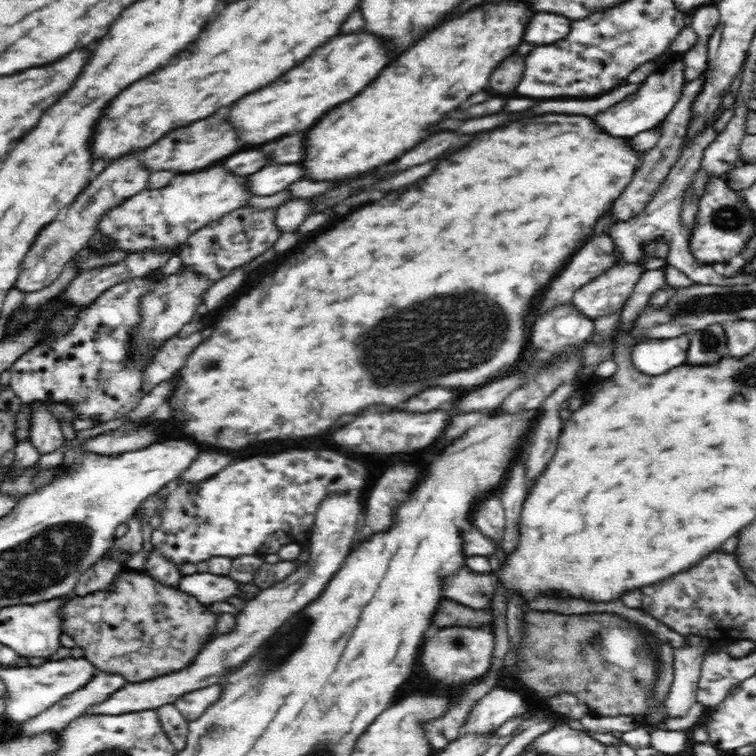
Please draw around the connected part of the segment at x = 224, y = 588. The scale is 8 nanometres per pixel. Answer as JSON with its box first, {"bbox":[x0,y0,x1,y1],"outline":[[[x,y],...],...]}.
{"bbox":[178,572,240,605],"outline":[[[210,572],[183,576],[178,589],[196,596],[205,605],[226,602],[230,596],[240,596],[240,582],[226,576],[214,576]]]}

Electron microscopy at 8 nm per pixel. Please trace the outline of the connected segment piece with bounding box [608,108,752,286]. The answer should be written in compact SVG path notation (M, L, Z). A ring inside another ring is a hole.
M720 108L715 116L712 116L711 123L703 132L698 132L692 144L687 144L684 147L682 156L674 163L673 168L660 185L652 200L646 205L646 208L639 212L634 218L630 220L618 222L612 225L614 228L608 234L612 236L614 242L614 253L618 253L618 257L624 263L638 262L644 254L644 247L657 241L666 242L668 246L668 255L666 261L668 265L675 266L681 270L686 276L690 277L696 284L701 285L718 285L718 286L734 286L745 285L751 283L748 276L724 277L714 271L710 265L698 263L696 257L690 253L688 234L684 230L684 225L681 221L682 204L684 204L684 192L688 190L691 182L694 180L696 171L700 168L701 158L704 149L716 138L716 131L712 125L719 118L724 110Z

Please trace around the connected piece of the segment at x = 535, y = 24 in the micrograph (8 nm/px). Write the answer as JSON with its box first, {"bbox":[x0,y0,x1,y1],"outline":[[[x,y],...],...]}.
{"bbox":[524,14,570,44],"outline":[[[536,14],[530,24],[526,26],[524,42],[530,44],[552,44],[556,40],[566,38],[570,28],[570,20],[564,20],[564,16],[544,16]]]}

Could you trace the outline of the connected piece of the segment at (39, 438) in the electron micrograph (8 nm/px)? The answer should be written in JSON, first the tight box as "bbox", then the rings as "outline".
{"bbox":[29,401,65,454],"outline":[[[46,401],[31,402],[29,436],[39,454],[50,454],[65,443],[61,424],[48,409]]]}

